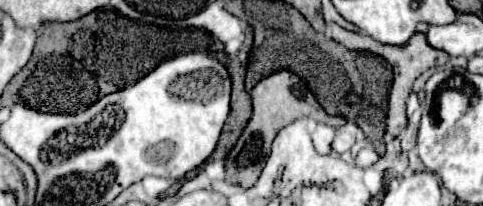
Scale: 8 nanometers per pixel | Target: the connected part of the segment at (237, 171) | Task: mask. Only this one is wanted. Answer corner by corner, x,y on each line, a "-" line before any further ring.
279,70
273,72
271,76
263,78
261,82
257,82
251,90
251,98
253,98
253,114
251,120
247,122
243,134
239,136
239,140
235,142
235,146
231,148
227,160
225,160
225,182
229,184
237,184
241,188
251,188
263,166
265,160
271,152
271,142
277,136
277,132
287,126
289,122
297,120
297,118
305,118
305,116
313,116
317,122
327,122
329,126
335,126
335,118
329,116
321,104
315,100
315,96
311,94
311,90
305,86
305,82
301,82
301,78
289,70

